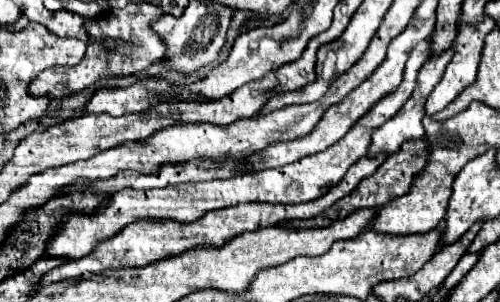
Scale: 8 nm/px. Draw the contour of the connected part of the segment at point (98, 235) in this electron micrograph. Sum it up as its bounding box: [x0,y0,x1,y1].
[42,40,428,260]

